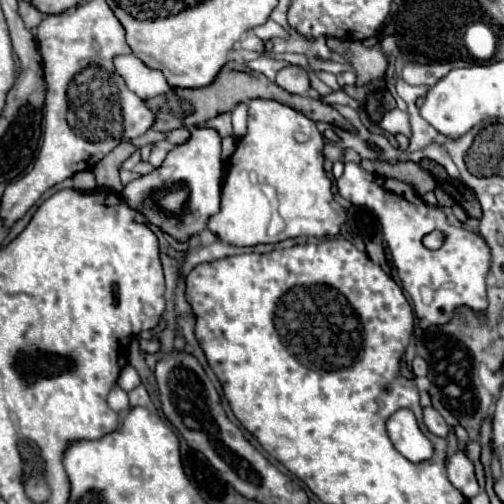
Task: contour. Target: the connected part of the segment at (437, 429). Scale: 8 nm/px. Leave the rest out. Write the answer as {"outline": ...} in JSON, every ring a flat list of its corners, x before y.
{"outline":[[426,407,424,409,424,425,428,427,430,433,434,433,438,437,446,437,448,435,448,425,446,425,444,417,434,407]]}

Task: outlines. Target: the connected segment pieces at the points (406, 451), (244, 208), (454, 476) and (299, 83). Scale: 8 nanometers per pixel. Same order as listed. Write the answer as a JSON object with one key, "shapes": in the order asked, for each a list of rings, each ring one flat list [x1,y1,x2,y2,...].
{"shapes":[[[398,409,388,421,386,421,388,437,392,445,408,459,408,461,426,461,432,457,434,449,432,443,426,439,426,435,420,431,416,417,410,409]],[[252,99,252,101,248,101,248,131,246,131,246,135,242,139,238,139,236,151,230,157,230,169,228,169,228,175,226,175,226,183,222,185,220,211,208,219,208,229,212,233,216,233,224,243,238,245,238,247,250,247,250,245,258,245,258,243,278,243,278,241,284,241,284,239,290,239,290,237,300,237,300,235,336,237,344,223,346,223,346,213,334,201,332,181,326,177,326,171,324,171,324,137,316,129,316,123,312,119,308,119,306,115,298,113,296,109,292,109,292,107,288,107,288,105,280,103,280,101,274,101,274,99]],[[462,447,448,461,448,479,466,499,478,495,480,491,476,475,474,475,474,465]],[[288,65,288,67,284,67,284,69,278,71,276,83,278,83,282,89,286,89,288,93,306,95,306,91,310,89,308,69,298,67,298,65]]]}

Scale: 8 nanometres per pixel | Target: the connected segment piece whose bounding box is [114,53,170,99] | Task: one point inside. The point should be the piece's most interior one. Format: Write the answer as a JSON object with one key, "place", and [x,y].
{"place":[146,82]}

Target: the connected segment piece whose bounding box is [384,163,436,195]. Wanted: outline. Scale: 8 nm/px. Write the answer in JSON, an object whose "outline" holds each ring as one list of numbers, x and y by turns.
{"outline":[[398,163,398,165,390,165,390,171,384,171,386,177,390,179,398,179,402,183,408,183,414,187,414,191,418,195,426,195,428,191,434,191,436,181,432,179,432,175,428,171,424,171,420,165,416,163]]}

